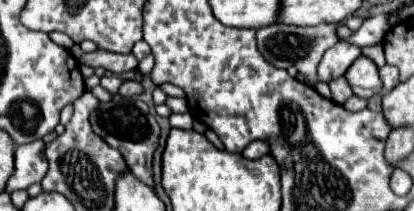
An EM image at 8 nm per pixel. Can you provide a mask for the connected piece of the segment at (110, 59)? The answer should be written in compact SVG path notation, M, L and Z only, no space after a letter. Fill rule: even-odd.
M74 44L70 48L70 52L74 54L74 58L80 64L86 64L90 68L98 68L102 66L108 72L114 74L122 74L128 70L136 70L138 68L138 60L132 54L116 54L116 52L104 52L104 50L96 50L96 52L82 52L78 44Z

